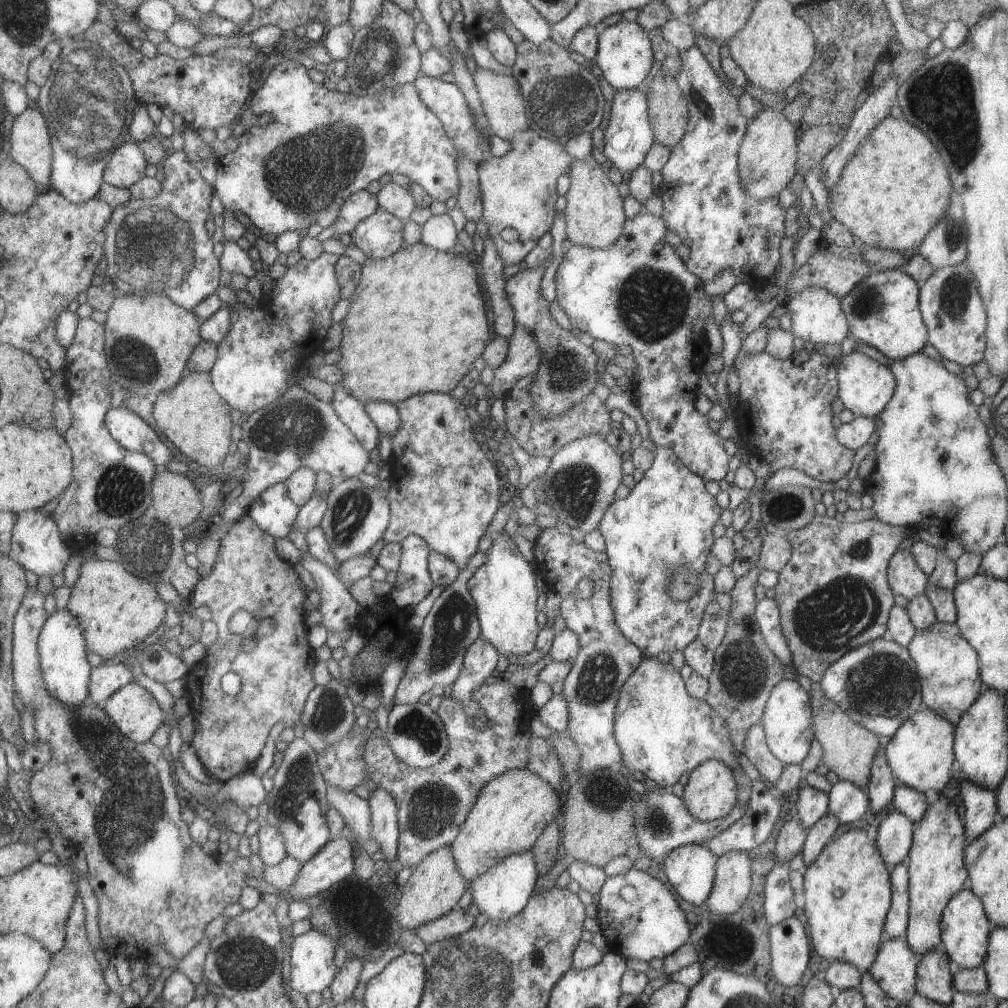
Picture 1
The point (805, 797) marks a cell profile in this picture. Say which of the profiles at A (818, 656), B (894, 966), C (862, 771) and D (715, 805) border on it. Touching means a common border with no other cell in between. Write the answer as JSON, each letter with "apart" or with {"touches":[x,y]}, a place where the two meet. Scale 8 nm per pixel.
{"A":"apart","B":"apart","C":"apart","D":"apart"}

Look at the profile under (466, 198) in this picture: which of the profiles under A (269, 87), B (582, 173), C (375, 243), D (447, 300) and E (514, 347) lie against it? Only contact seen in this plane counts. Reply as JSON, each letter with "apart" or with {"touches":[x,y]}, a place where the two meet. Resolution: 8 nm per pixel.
{"A":{"touches":[457,174]},"B":"apart","C":"apart","D":"apart","E":"apart"}

